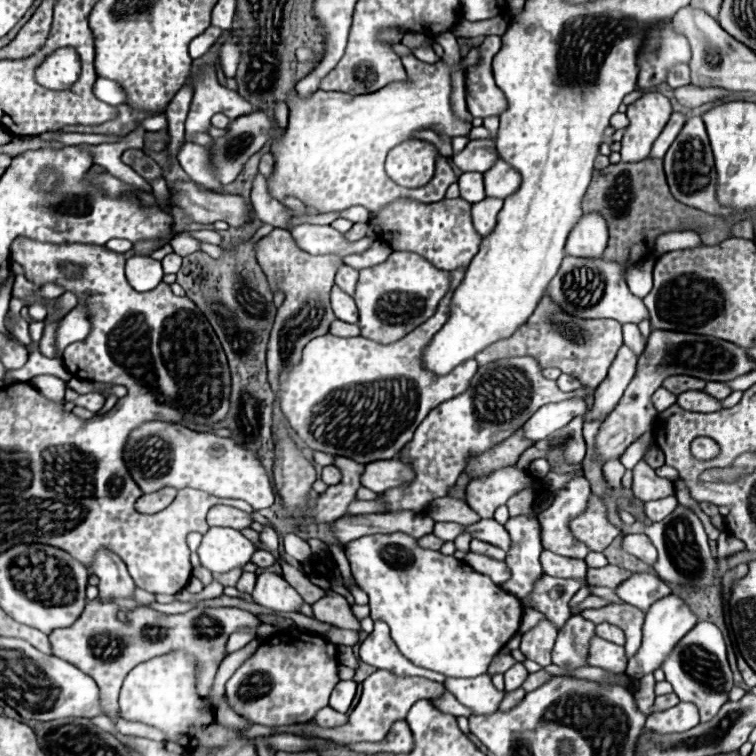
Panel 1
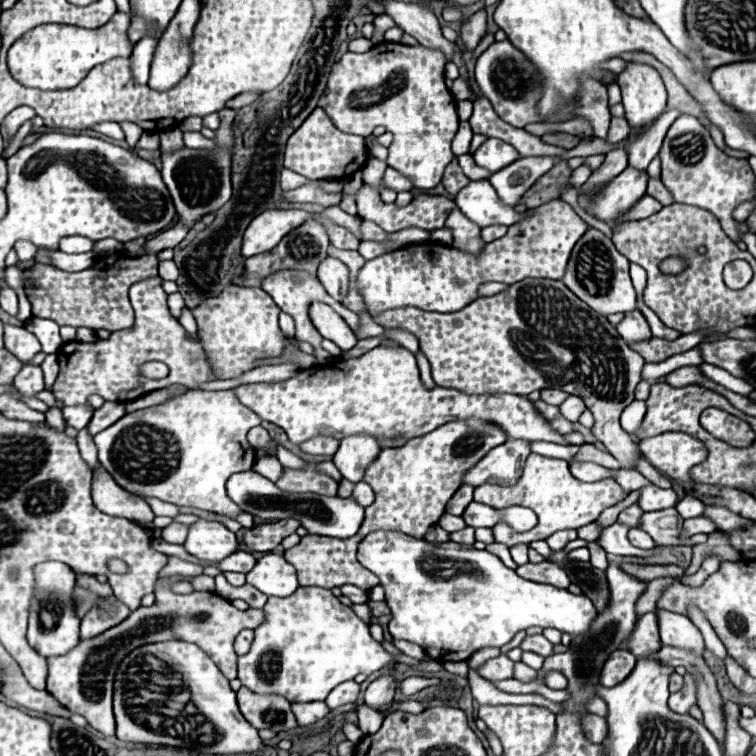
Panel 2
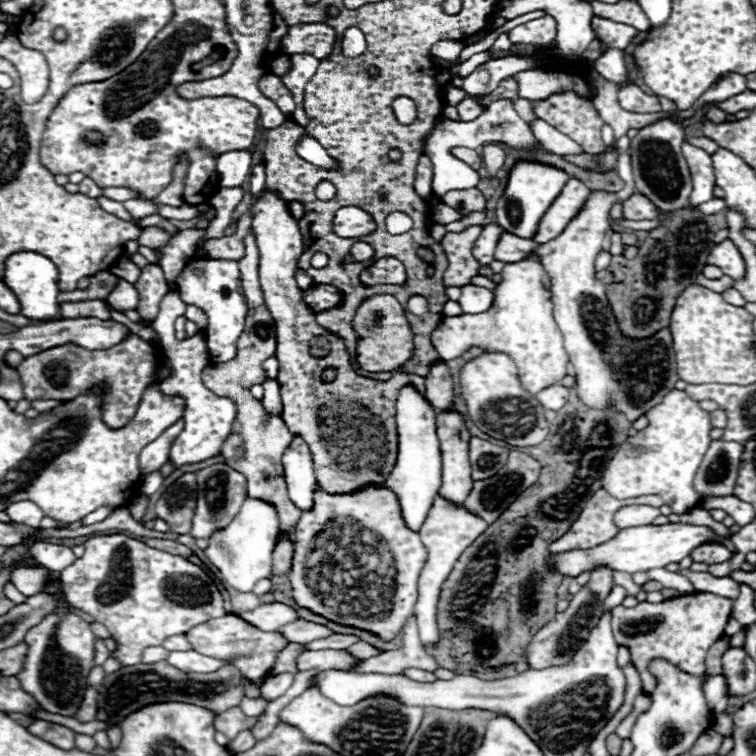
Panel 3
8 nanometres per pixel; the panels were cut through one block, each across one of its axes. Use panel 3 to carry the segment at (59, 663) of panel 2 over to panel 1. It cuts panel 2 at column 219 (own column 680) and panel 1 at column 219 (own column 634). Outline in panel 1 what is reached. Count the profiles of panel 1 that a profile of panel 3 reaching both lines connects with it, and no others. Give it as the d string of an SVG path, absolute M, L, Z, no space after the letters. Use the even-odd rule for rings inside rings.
M88 602L82 616L68 628L58 628L50 634L52 654L74 664L78 670L94 678L100 688L100 702L106 716L118 720L118 694L126 674L144 660L168 654L170 650L190 652L202 672L198 672L198 694L210 694L214 676L226 656L226 642L232 632L254 628L254 614L240 608L192 608L184 614L162 614L152 608L138 608L124 620L118 618L118 604L114 602Z

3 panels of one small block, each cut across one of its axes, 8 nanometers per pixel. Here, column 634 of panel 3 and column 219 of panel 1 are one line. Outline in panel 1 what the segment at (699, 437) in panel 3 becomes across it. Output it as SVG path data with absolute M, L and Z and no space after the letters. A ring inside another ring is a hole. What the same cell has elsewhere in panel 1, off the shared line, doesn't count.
M146 422L138 426L138 430L130 432L122 456L130 476L146 494L162 490L162 486L176 490L196 488L218 498L246 500L254 510L274 504L274 490L264 466L252 450L238 446L232 438L194 432L170 422Z

